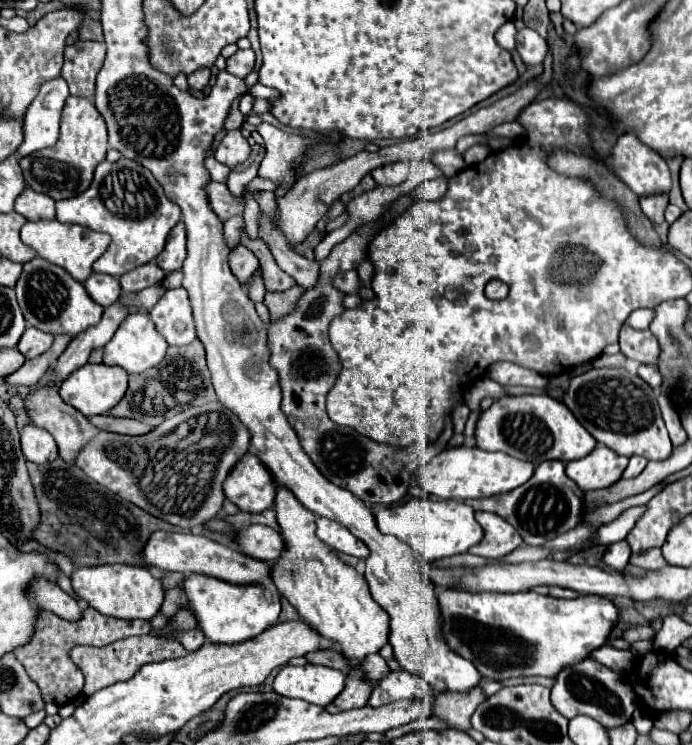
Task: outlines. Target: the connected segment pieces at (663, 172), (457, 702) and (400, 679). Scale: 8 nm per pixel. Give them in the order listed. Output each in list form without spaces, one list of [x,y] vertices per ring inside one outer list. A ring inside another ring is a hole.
[[[633,133],[621,135],[605,161],[639,197],[671,191],[671,173],[665,159],[639,143]]]
[[[477,685],[465,693],[453,693],[453,691],[445,691],[437,695],[437,709],[435,715],[439,715],[441,719],[449,721],[451,727],[455,729],[469,729],[469,717],[473,715],[473,711],[487,699],[487,695],[483,693],[483,687]]]
[[[391,671],[387,677],[377,681],[369,697],[371,707],[381,707],[399,699],[421,699],[433,693],[433,689],[417,675],[407,671]]]

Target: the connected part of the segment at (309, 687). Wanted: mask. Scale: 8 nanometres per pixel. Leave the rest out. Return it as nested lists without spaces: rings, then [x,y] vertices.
[[[285,665],[275,681],[273,691],[281,693],[283,697],[303,699],[313,705],[329,705],[345,685],[345,675],[341,671],[319,667],[319,665],[305,665],[305,667],[291,667]]]

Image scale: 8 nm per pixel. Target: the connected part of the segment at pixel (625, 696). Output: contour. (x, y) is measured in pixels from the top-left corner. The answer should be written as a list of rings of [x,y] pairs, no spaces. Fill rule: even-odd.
[[[591,659],[565,667],[557,675],[557,681],[551,689],[551,703],[567,719],[573,719],[577,715],[589,715],[595,721],[599,721],[601,725],[605,725],[607,729],[629,723],[633,711],[639,707],[639,699],[631,687],[631,683],[623,675],[619,675]]]

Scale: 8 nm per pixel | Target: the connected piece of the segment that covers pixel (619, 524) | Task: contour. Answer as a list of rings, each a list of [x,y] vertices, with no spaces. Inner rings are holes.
[[[645,505],[641,507],[631,507],[625,513],[621,513],[615,521],[601,525],[599,533],[597,533],[597,541],[599,545],[611,545],[617,541],[623,541],[627,537],[627,533],[631,531],[631,527],[635,525],[635,521],[645,513]]]

